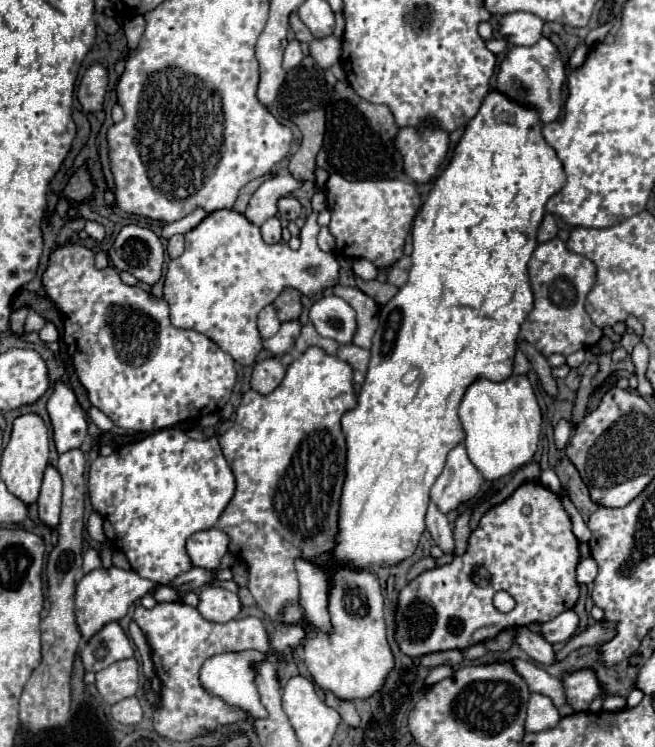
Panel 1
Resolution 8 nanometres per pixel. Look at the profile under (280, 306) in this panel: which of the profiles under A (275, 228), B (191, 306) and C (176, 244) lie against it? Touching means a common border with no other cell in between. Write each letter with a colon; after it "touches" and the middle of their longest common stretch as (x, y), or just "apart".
A: apart
B: touches (283, 289)
C: apart

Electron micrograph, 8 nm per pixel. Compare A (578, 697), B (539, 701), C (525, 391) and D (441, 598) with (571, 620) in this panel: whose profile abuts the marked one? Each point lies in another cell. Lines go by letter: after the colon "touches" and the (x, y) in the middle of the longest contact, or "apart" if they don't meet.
A: apart
B: apart
C: apart
D: touches (556, 616)

